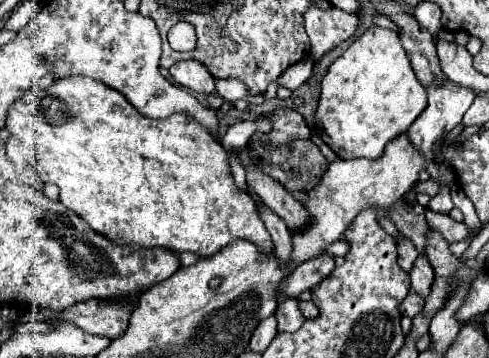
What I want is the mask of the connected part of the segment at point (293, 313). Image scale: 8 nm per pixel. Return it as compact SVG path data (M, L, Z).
M295 298L283 299L279 303L275 315L277 315L277 323L279 323L277 331L285 331L285 333L297 331L303 325L303 321L305 321L299 310L298 300Z

